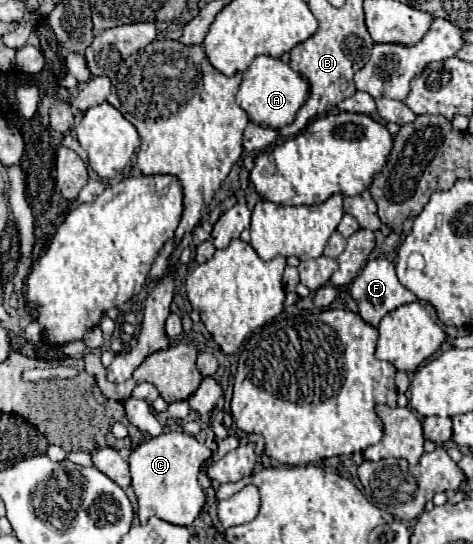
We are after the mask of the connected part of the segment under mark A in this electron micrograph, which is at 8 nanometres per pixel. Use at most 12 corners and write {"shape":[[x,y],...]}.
{"shape":[[257,56],[237,104],[251,122],[279,130],[309,98],[289,64]]}

